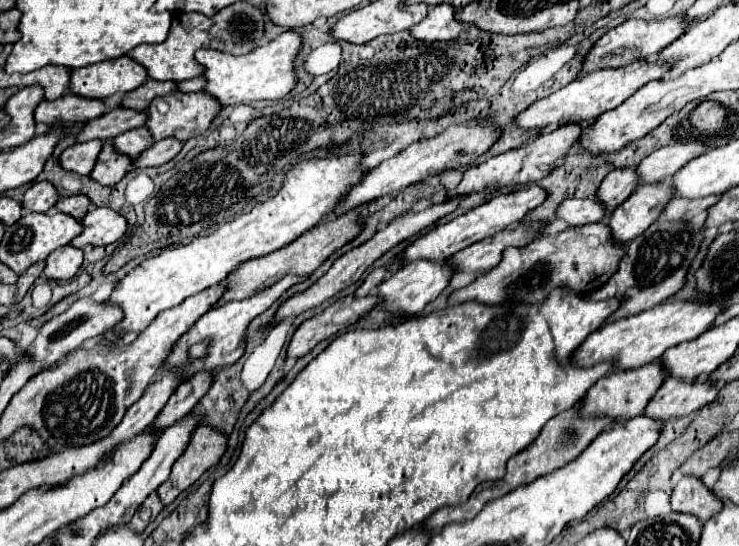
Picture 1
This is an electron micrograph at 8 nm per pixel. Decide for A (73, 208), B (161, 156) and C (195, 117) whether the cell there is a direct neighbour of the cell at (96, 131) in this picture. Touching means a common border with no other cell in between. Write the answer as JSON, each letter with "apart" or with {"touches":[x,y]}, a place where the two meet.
{"A":"apart","B":"apart","C":{"touches":[147,117]}}

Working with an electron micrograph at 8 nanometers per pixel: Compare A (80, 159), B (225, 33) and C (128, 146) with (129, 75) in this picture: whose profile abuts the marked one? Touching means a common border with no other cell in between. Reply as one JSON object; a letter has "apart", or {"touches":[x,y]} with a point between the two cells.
{"A":"apart","B":{"touches":[140,64]},"C":"apart"}

